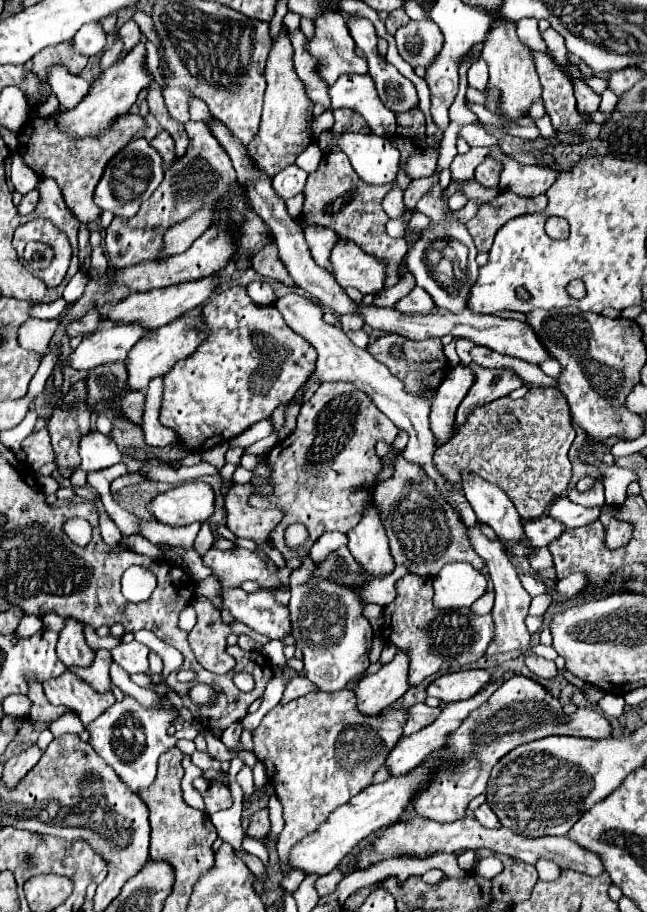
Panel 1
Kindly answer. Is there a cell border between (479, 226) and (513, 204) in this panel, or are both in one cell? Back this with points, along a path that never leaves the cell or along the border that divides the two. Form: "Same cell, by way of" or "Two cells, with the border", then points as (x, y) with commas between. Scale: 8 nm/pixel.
Same cell, by way of (498, 222)

